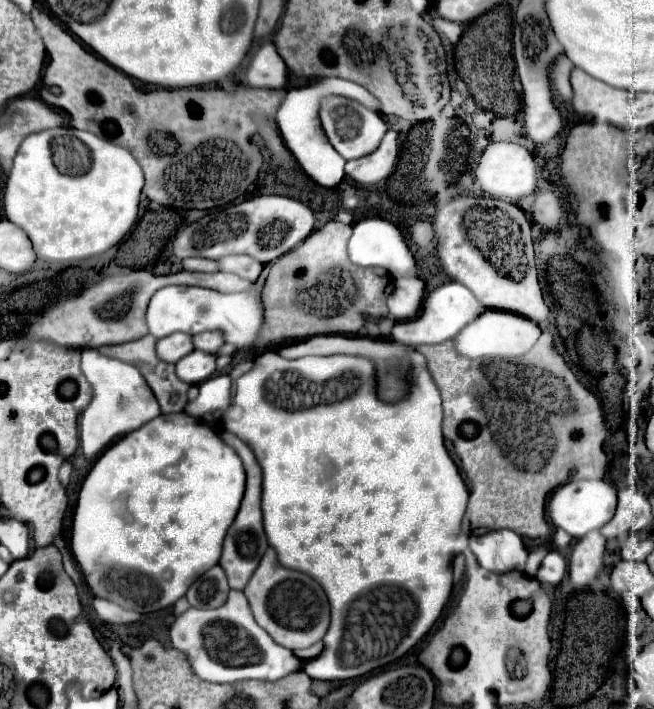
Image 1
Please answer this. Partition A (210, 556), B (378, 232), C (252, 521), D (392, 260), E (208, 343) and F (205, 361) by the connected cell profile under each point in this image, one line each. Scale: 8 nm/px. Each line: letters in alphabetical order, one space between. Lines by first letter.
A
B D
C
E
F

